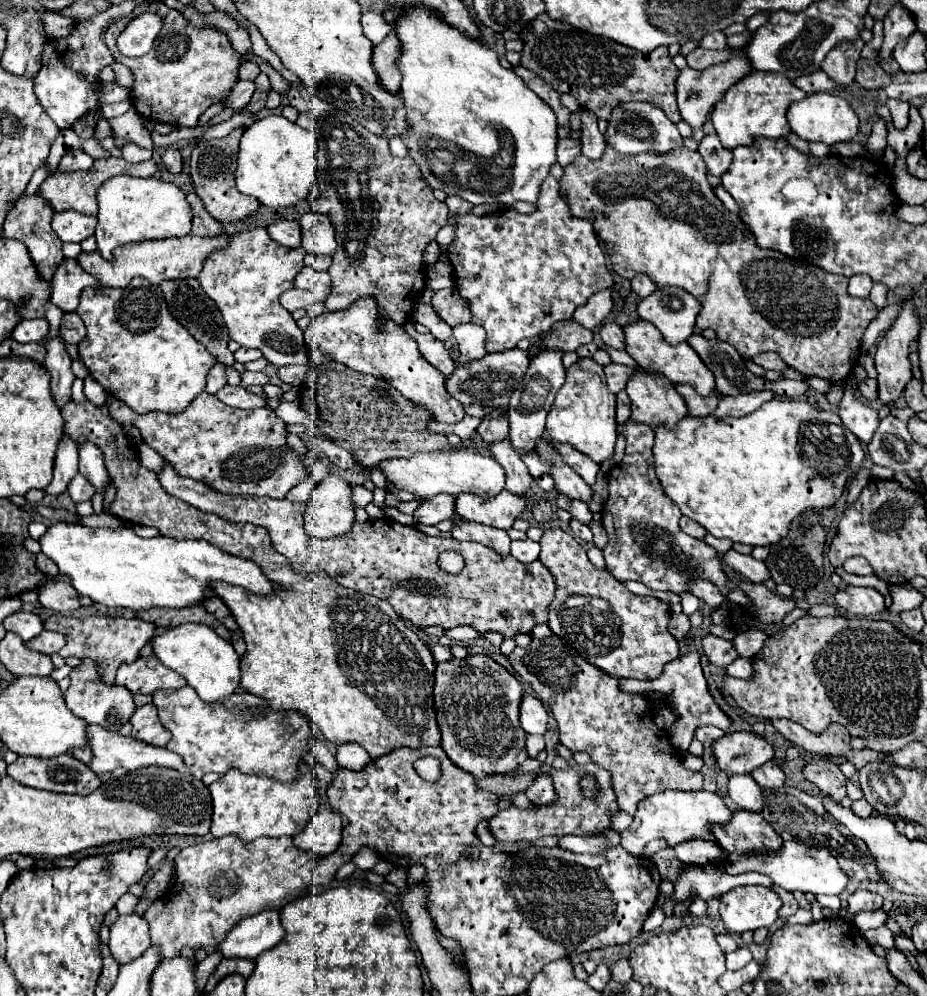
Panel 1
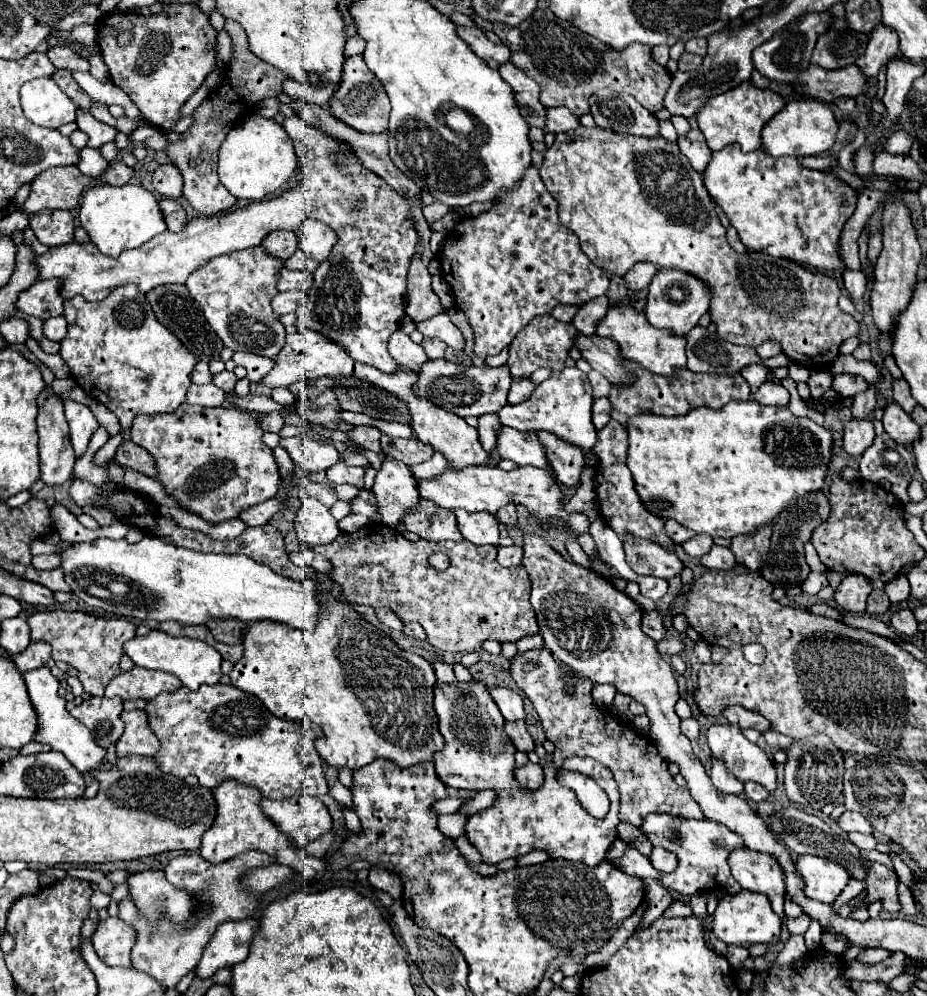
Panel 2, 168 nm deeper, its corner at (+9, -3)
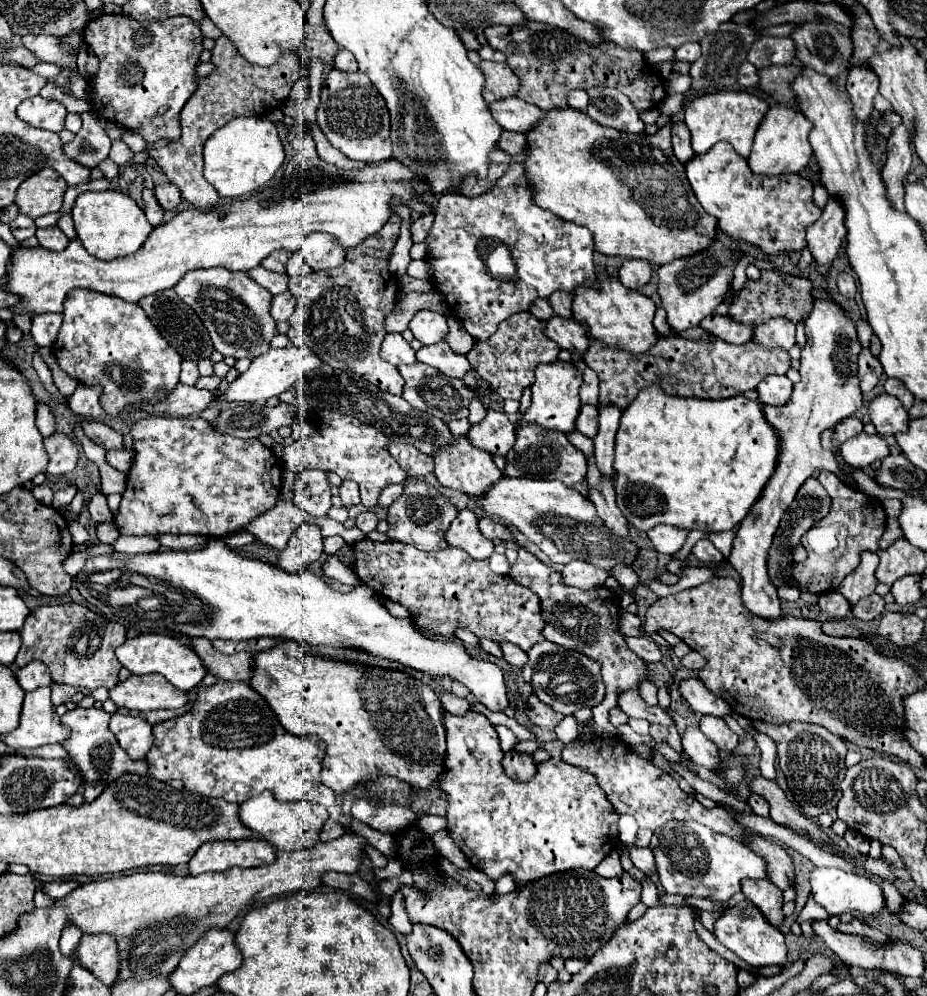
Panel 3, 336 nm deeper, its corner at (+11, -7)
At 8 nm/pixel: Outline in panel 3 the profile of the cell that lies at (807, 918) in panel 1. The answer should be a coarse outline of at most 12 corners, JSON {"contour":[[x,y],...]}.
{"contour":[[809,896],[797,922],[828,919],[827,912]]}

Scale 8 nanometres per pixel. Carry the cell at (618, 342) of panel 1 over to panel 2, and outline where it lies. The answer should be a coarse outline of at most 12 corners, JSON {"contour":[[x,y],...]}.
{"contour":[[607,296],[583,304],[571,324],[587,336],[597,324],[609,308]]}

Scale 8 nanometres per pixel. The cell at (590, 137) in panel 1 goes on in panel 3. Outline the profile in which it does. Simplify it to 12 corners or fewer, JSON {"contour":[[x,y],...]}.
{"contour":[[503,98],[489,104],[493,120],[511,132],[529,132],[545,110]]}

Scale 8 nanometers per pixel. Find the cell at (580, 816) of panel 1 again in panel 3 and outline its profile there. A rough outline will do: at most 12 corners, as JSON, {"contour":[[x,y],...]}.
{"contour":[[445,714],[447,830],[515,892],[595,870],[619,814],[561,758],[511,780],[491,722]]}

